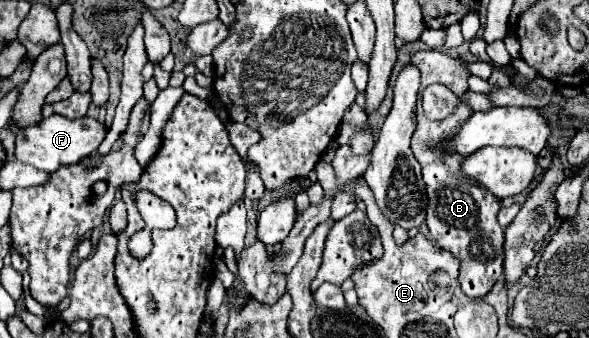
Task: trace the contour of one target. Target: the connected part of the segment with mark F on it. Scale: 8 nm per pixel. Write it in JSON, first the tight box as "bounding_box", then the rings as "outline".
{"bounding_box":[16,114,108,172],"outline":[[[52,114],[50,118],[42,120],[38,126],[24,128],[16,134],[16,158],[32,164],[44,172],[56,172],[56,168],[60,164],[76,164],[82,158],[96,152],[96,148],[104,140],[106,132],[108,132],[108,128],[90,116],[70,120],[60,114]]]}

